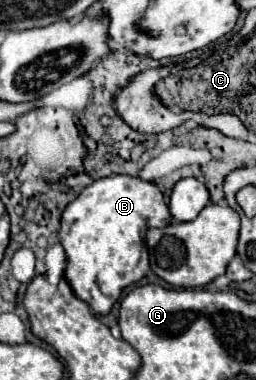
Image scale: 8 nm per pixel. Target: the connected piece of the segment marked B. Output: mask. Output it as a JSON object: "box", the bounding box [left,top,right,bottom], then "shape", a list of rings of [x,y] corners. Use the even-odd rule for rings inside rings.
{"box":[59,176,171,316],"shape":[[[107,176],[89,184],[63,212],[59,240],[67,254],[65,278],[75,296],[105,316],[121,292],[139,282],[149,270],[145,234],[149,228],[165,228],[171,212],[161,190],[153,182],[135,176]]]}

